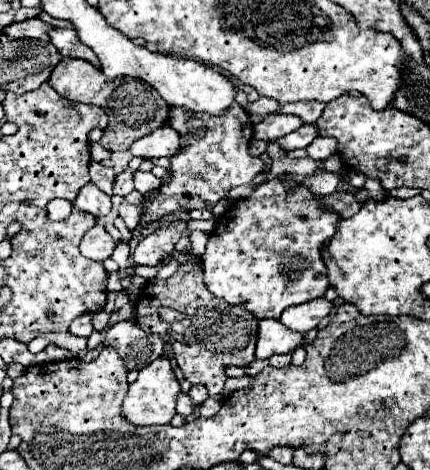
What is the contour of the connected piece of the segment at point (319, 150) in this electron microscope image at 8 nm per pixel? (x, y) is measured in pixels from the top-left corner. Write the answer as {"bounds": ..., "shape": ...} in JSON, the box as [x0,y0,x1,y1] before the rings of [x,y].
{"bounds":[307,137,337,159],"shape":[[[317,137],[309,147],[307,147],[309,157],[313,159],[327,159],[337,153],[337,139],[335,137]]]}

